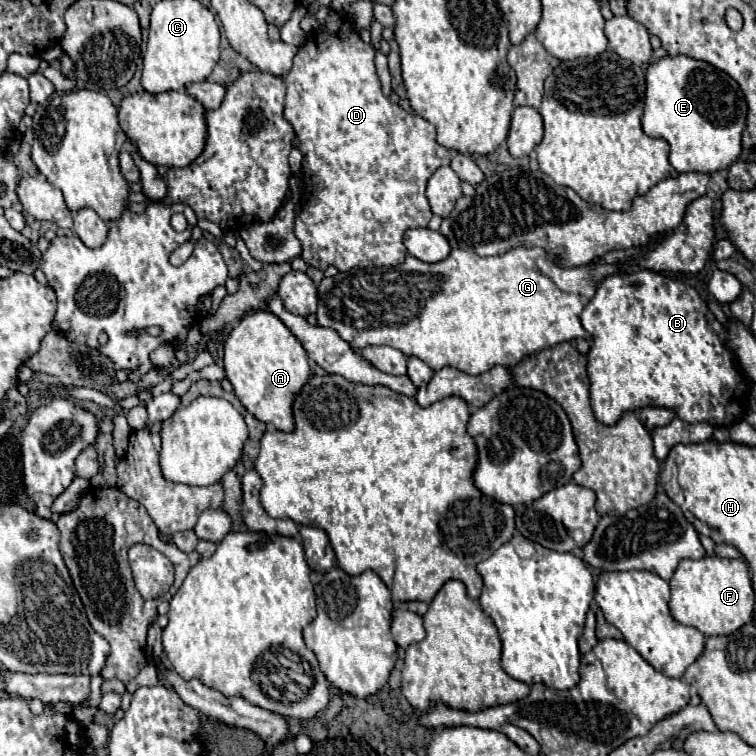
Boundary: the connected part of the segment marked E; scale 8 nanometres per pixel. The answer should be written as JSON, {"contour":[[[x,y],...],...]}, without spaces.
{"contour":[[[686,55],[664,57],[646,69],[642,129],[670,143],[670,163],[678,173],[714,173],[728,169],[742,155],[742,131],[748,105],[738,83],[706,61]]]}

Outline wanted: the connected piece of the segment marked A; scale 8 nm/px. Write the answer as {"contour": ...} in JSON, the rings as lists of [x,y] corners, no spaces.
{"contour":[[[252,309],[242,315],[224,343],[224,373],[242,405],[260,421],[280,431],[294,431],[292,401],[310,377],[308,355],[292,331],[270,311]]]}

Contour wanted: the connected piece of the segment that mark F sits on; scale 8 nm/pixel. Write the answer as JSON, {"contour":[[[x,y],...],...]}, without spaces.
{"contour":[[[702,557],[698,561],[682,559],[670,579],[670,613],[682,625],[692,625],[706,637],[730,635],[752,619],[754,591],[748,565],[740,559]]]}

